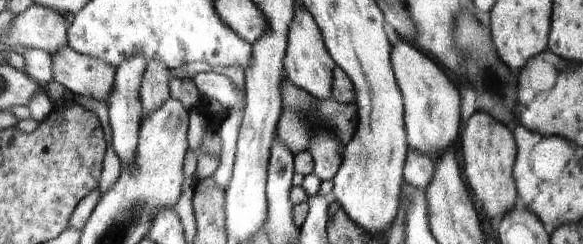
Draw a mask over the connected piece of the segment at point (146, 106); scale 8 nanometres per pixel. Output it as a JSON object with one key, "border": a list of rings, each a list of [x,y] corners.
{"border":[[[147,62],[139,91],[142,118],[170,99],[169,77],[169,70],[160,62]]]}

